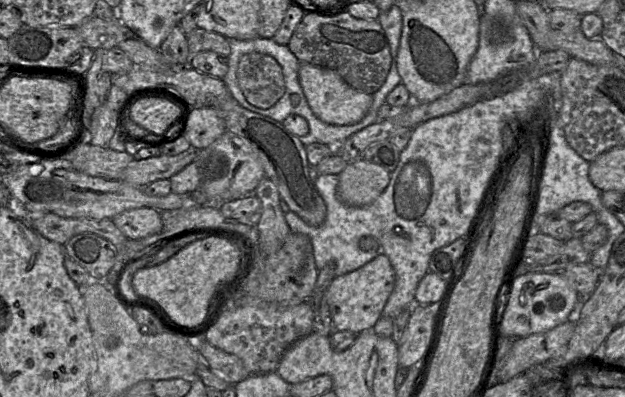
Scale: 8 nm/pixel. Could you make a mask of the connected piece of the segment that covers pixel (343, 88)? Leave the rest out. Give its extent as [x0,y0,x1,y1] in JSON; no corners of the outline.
[299,62,373,125]

